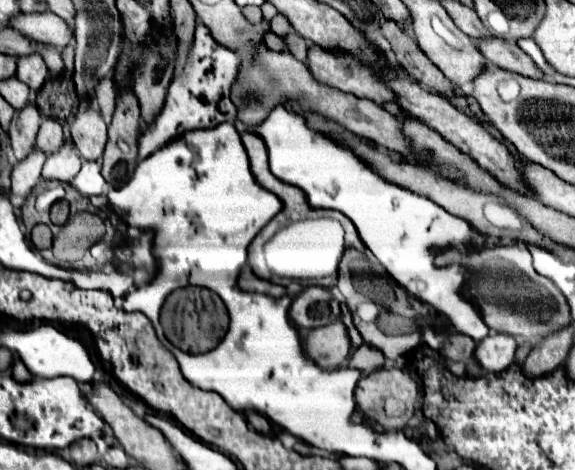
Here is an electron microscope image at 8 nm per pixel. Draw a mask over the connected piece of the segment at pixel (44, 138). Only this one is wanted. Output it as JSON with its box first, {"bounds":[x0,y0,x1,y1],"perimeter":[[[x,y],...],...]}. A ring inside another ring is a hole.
{"bounds":[36,118,64,156],"perimeter":[[[42,118],[36,146],[40,146],[40,150],[42,150],[46,156],[50,156],[50,154],[54,154],[62,144],[64,144],[62,126],[60,126],[58,122],[48,122],[48,118]]]}

